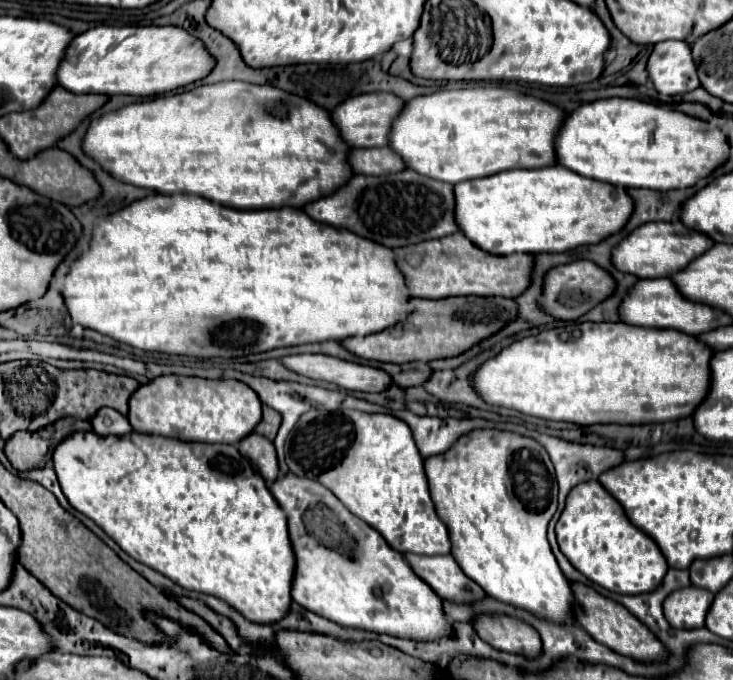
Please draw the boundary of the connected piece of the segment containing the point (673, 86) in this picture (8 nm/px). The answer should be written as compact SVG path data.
M663 41L655 45L647 71L655 89L663 95L683 95L701 87L691 45L685 41Z

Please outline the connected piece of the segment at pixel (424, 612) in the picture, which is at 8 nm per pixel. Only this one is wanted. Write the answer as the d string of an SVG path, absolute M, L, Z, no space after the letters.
M289 473L275 481L271 493L287 515L297 555L293 601L349 629L365 629L411 641L455 637L441 597L413 573L405 557L389 547L381 533L343 507L329 489Z

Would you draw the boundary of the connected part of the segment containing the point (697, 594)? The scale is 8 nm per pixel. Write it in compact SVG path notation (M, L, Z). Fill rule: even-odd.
M693 585L673 591L663 603L665 619L675 629L699 629L705 625L705 615L713 603L713 597L713 593L695 589Z

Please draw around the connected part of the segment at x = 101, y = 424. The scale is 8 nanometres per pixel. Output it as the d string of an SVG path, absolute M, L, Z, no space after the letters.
M101 409L93 421L93 431L101 437L109 437L109 435L115 435L115 437L123 437L123 435L129 435L133 433L133 427L129 425L127 419L123 419L121 413L115 413L113 409Z

